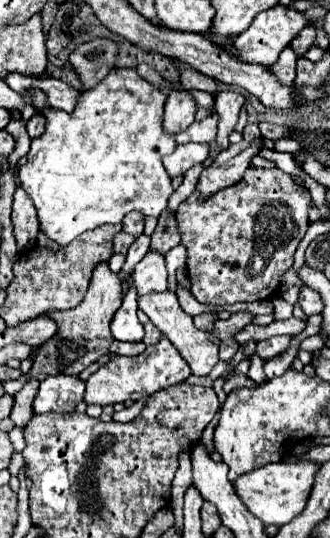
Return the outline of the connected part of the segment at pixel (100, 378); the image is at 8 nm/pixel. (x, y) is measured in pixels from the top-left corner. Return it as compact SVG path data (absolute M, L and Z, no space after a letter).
M162 336L156 346L150 346L140 356L132 356L132 358L118 356L118 358L112 358L110 362L106 362L104 366L100 366L100 370L96 370L86 380L84 402L106 406L106 404L116 404L116 402L126 402L126 400L140 400L162 388L174 386L174 384L186 380L188 376L190 376L190 366L186 364L186 360L182 360L182 356L174 348L174 344L166 336Z

